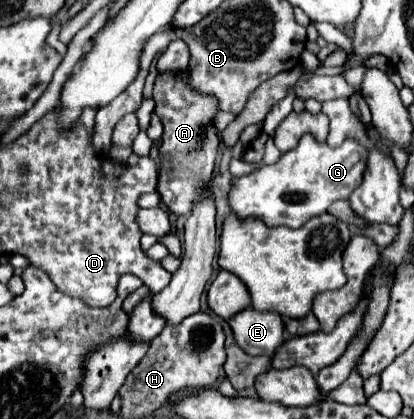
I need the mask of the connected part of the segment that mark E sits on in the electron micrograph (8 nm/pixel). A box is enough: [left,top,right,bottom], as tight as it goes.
[228,308,284,356]

